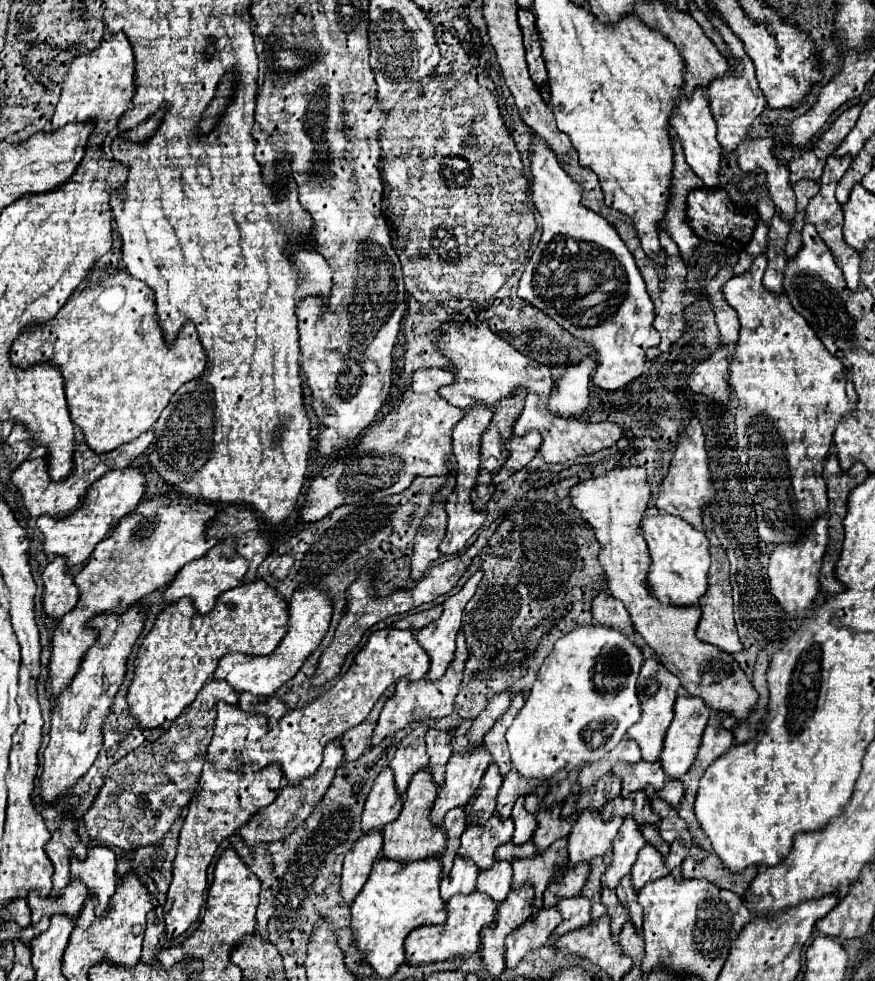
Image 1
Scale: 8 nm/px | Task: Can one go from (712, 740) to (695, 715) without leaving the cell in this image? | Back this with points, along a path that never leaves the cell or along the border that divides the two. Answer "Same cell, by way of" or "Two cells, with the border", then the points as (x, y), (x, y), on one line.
Two cells, with the border (683, 780), (684, 776), (689, 772), (691, 765), (695, 762), (702, 743), (705, 727), (714, 712)

